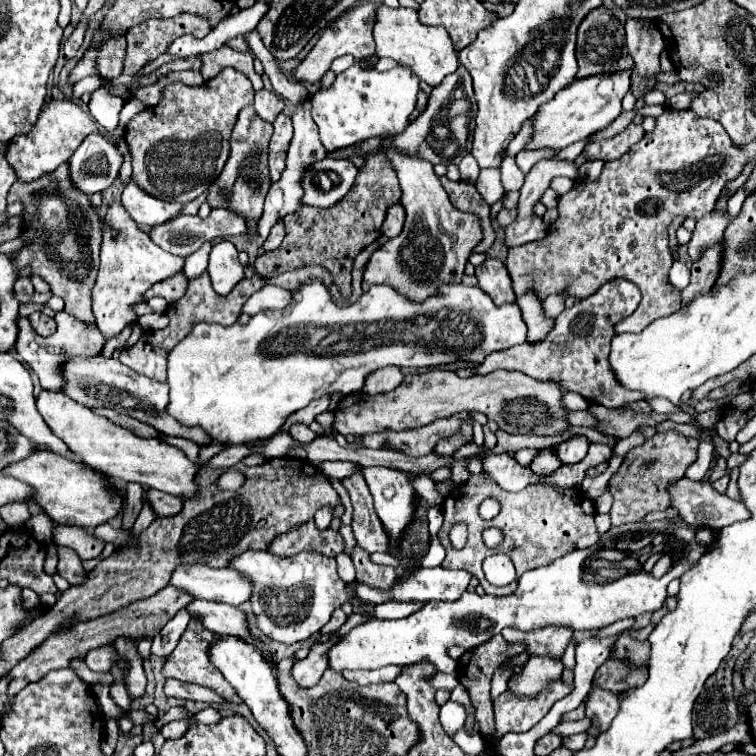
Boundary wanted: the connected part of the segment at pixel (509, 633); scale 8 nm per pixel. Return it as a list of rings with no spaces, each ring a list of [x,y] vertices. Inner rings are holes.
[[[505,628],[505,632],[501,632],[505,636],[507,642],[525,642],[527,644],[527,652],[531,656],[539,656],[539,654],[549,654],[549,656],[557,656],[561,658],[569,638],[573,636],[573,632],[569,632],[569,628],[541,628],[537,632],[521,632],[517,628]]]

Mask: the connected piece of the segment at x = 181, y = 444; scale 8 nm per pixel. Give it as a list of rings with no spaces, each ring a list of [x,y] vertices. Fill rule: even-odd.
[[[166,435],[160,436],[160,439],[163,441],[168,441],[168,438],[169,444],[183,450],[189,460],[191,460],[193,463],[198,465],[203,464],[203,462],[198,460],[200,448],[197,446],[197,444],[195,444],[195,442],[179,437],[168,437]]]

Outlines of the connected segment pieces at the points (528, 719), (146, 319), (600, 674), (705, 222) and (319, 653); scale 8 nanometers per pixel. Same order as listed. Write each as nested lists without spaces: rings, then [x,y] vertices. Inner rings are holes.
[[[553,680],[545,690],[541,690],[535,698],[515,696],[505,690],[499,698],[493,700],[495,710],[495,730],[489,736],[489,746],[497,744],[507,732],[527,732],[531,730],[547,712],[549,708],[565,698],[573,688],[565,686],[563,680]]]
[[[151,313],[139,317],[138,323],[144,330],[156,331],[167,327],[169,318],[166,314]]]
[[[609,658],[597,670],[593,686],[613,692],[615,696],[623,696],[629,688],[637,688],[637,686],[645,684],[645,680],[647,680],[647,666],[633,668],[631,664],[625,664],[625,660]]]
[[[717,210],[707,212],[705,216],[701,216],[701,220],[697,220],[695,230],[693,230],[693,238],[687,244],[689,246],[689,256],[693,260],[701,258],[701,248],[703,246],[713,246],[717,240],[721,240],[725,228],[729,224],[729,218]]]
[[[333,634],[323,644],[315,644],[305,660],[295,662],[293,678],[299,686],[307,688],[307,686],[315,686],[319,682],[323,672],[329,668],[327,666],[327,652],[329,652],[329,644],[333,644],[333,640],[341,640],[341,634]]]

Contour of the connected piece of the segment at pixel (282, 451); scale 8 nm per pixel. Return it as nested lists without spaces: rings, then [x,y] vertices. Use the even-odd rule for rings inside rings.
[[[279,432],[277,436],[273,436],[269,440],[257,442],[257,452],[261,456],[265,456],[267,460],[269,458],[281,458],[281,456],[287,454],[287,450],[289,450],[291,444],[293,444],[293,438],[287,432]]]

